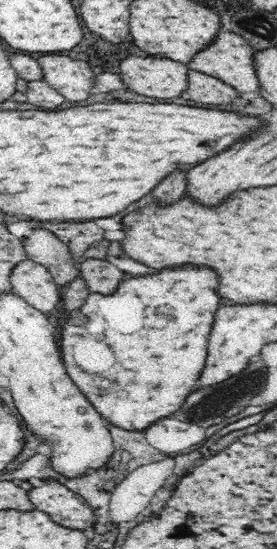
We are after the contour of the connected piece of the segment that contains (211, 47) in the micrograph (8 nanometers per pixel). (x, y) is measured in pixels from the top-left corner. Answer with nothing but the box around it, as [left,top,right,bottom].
[187,30,260,95]

